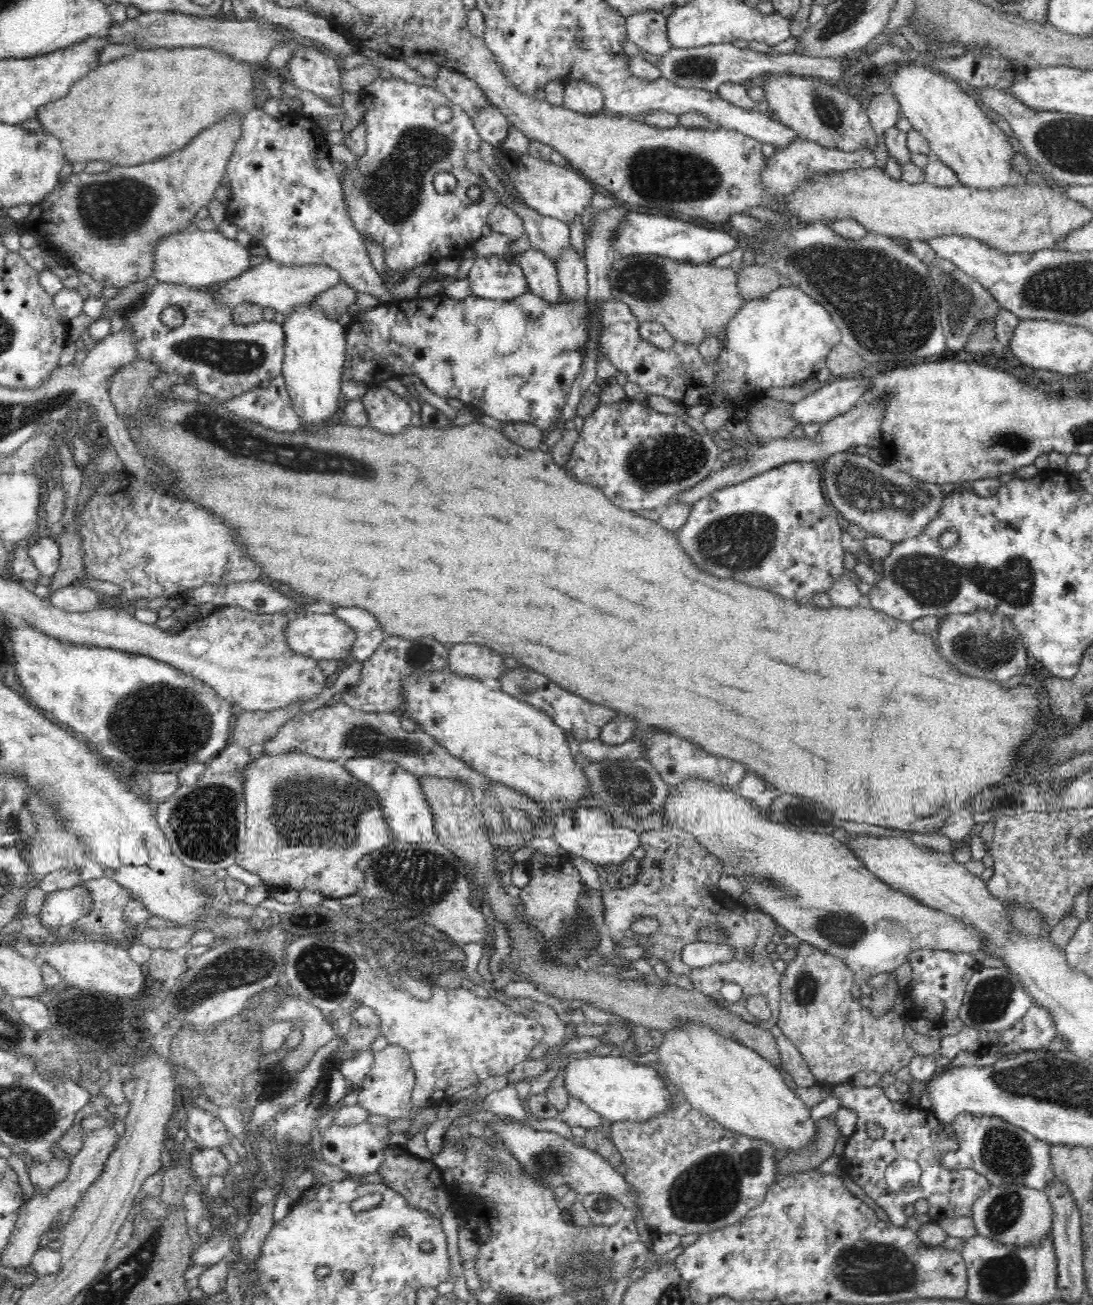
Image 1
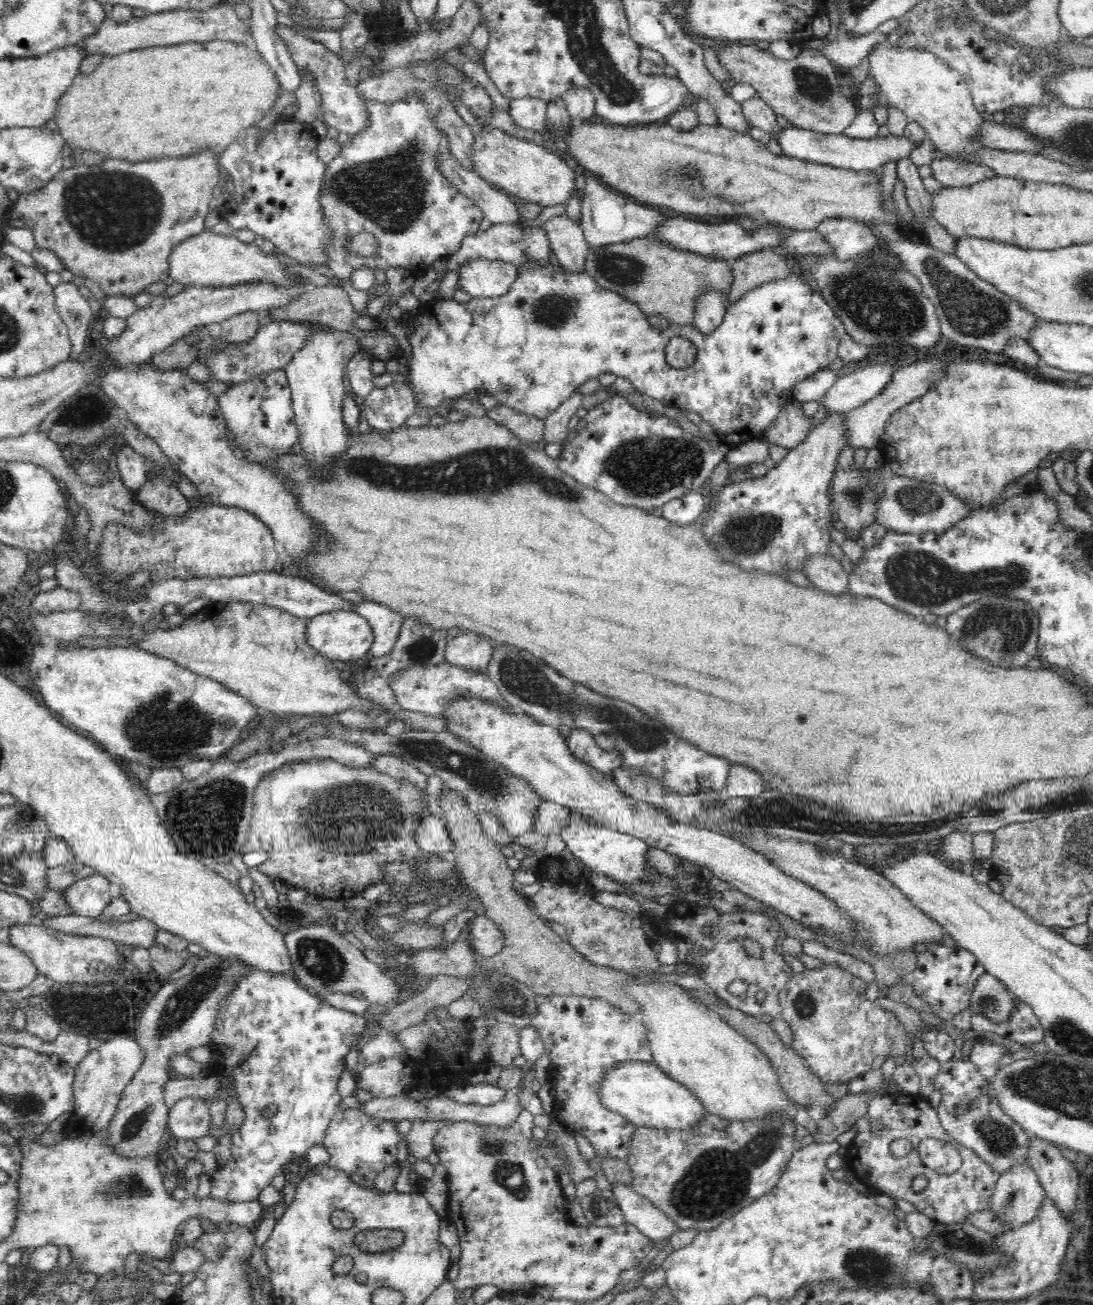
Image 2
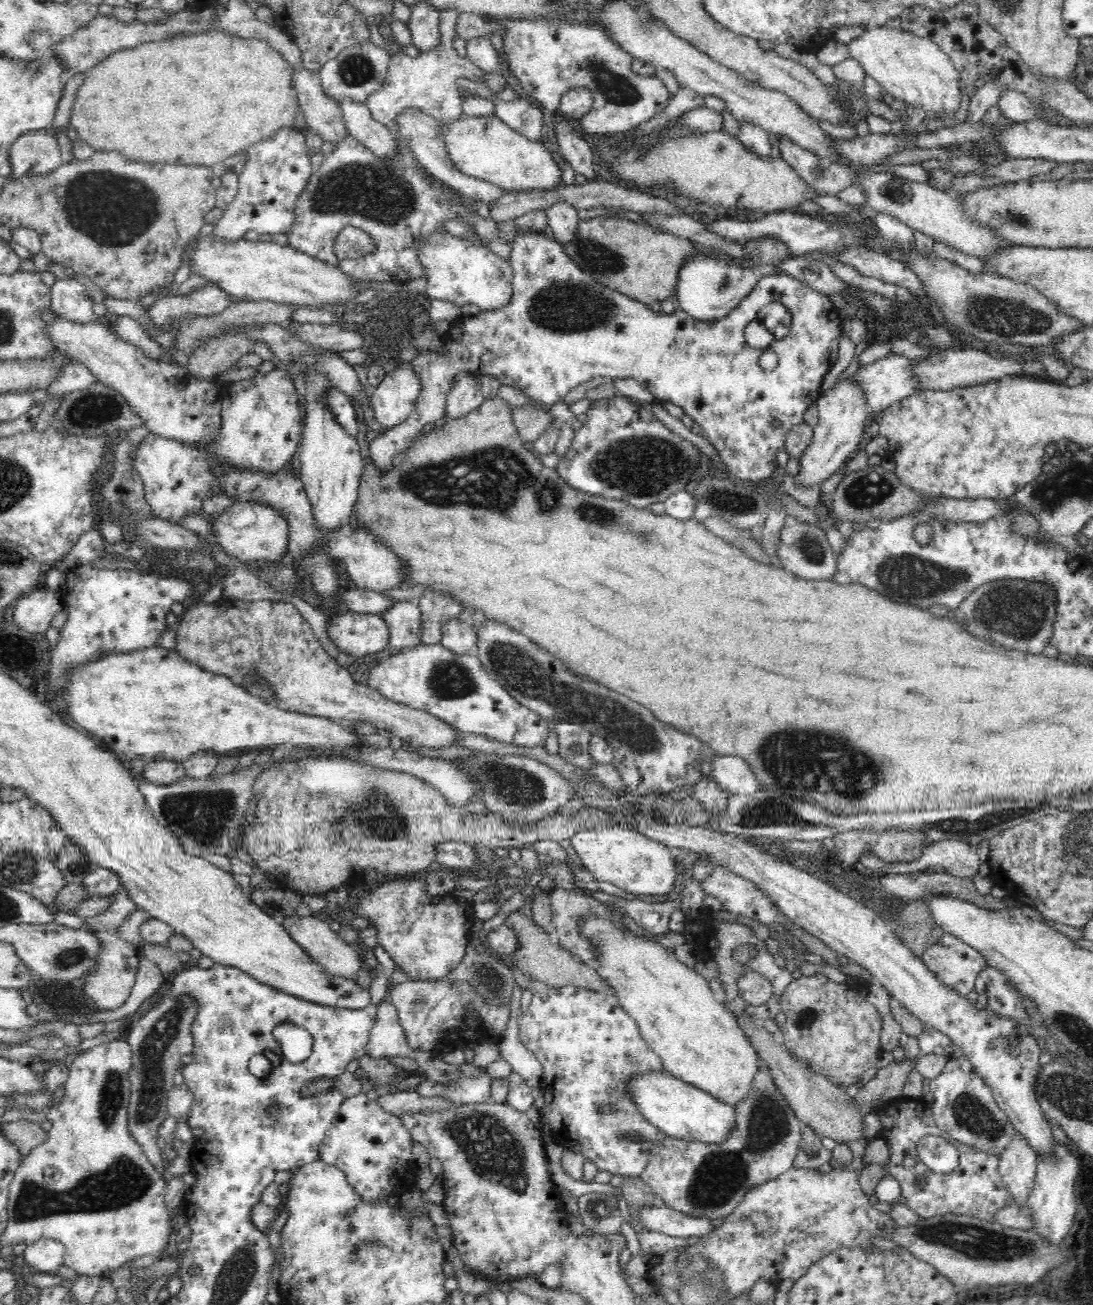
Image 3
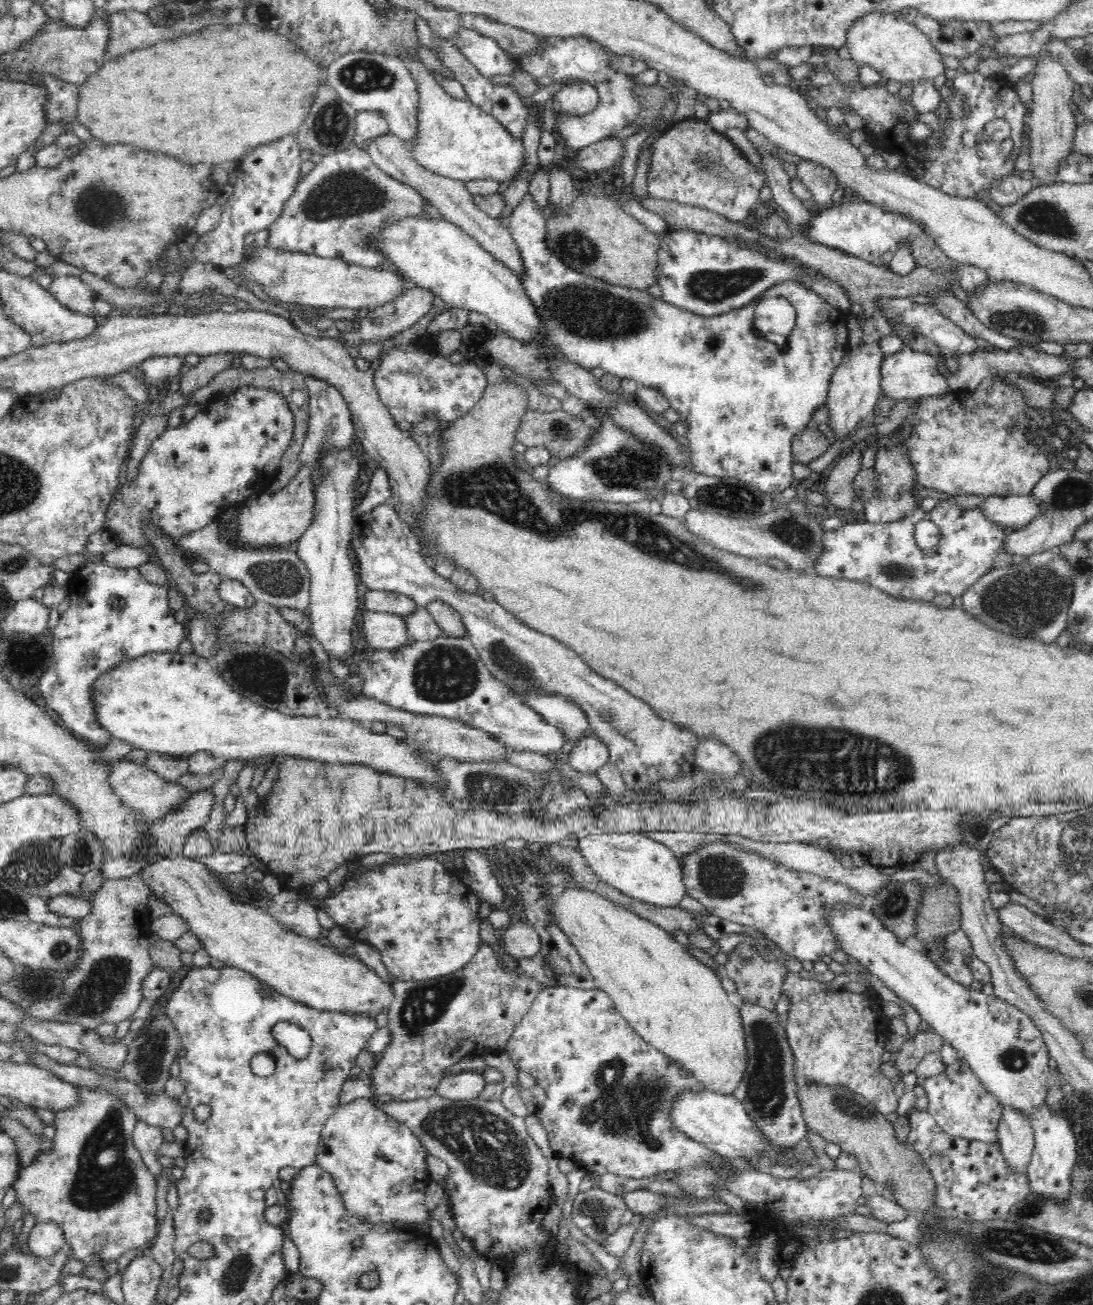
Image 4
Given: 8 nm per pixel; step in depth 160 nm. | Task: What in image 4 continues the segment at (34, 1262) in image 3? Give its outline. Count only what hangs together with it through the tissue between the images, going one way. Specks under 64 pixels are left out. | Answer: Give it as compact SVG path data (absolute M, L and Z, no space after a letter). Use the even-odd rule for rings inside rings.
M36 1221L27 1233L28 1247L34 1255L47 1257L67 1249L65 1232L56 1221Z

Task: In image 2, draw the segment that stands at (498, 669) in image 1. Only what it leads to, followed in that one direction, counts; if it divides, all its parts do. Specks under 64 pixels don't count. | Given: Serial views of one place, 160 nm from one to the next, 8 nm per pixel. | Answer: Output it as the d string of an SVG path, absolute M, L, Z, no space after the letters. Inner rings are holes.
M460 630L460 633L446 644L445 661L453 666L486 673L492 650L494 648L490 640L482 634L472 630Z

